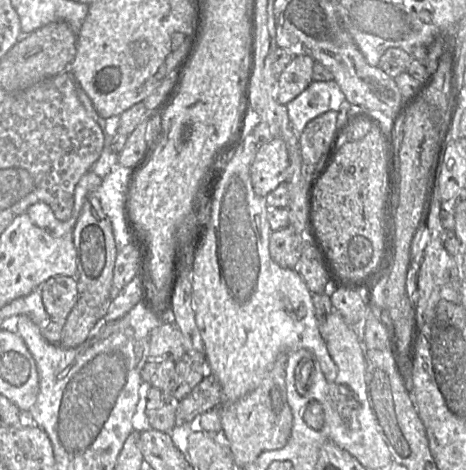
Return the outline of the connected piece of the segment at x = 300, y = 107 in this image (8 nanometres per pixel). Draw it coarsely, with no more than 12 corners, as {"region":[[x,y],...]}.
{"region":[[312,81],[286,104],[296,134],[330,110],[330,81]]}

